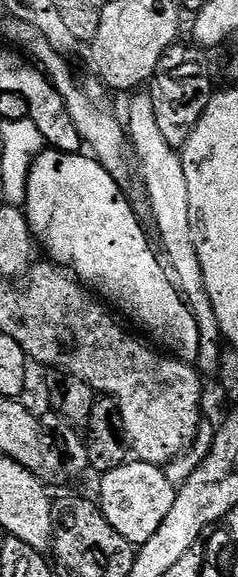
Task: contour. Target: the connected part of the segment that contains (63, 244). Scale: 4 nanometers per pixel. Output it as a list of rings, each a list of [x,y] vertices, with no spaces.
[[[46,148],[29,170],[23,191],[23,209],[33,230],[34,239],[39,243],[40,249],[42,246],[53,257],[50,259],[56,265],[71,272],[78,282],[106,303],[114,307],[117,305],[138,326],[138,331],[146,330],[150,334],[148,337],[162,351],[190,364],[198,361],[201,354],[199,324],[195,324],[195,316],[189,311],[189,303],[167,273],[158,251],[149,247],[149,238],[141,227],[144,226],[142,219],[135,216],[133,205],[125,199],[121,185],[98,164],[96,158],[85,152],[64,154]]]

